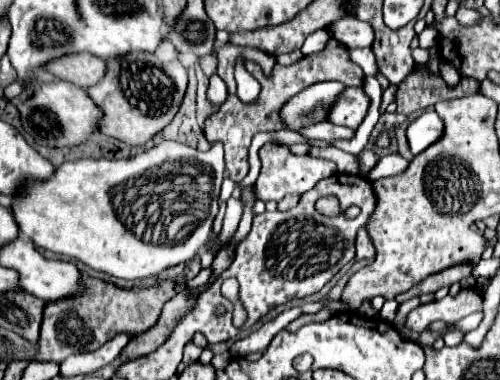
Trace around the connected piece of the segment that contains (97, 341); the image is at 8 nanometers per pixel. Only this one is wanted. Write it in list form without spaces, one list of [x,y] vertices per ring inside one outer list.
[[[80,271],[80,283],[84,285],[82,293],[46,303],[38,351],[34,355],[36,361],[62,363],[74,353],[86,353],[102,347],[116,333],[130,333],[132,337],[144,333],[158,321],[164,303],[176,295],[174,279],[164,279],[146,289],[120,289],[102,279],[92,279]]]

